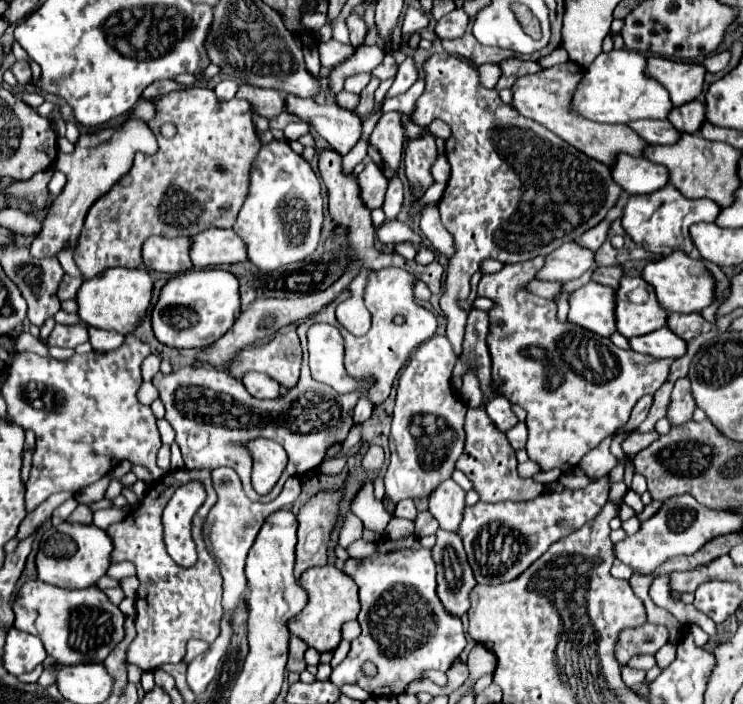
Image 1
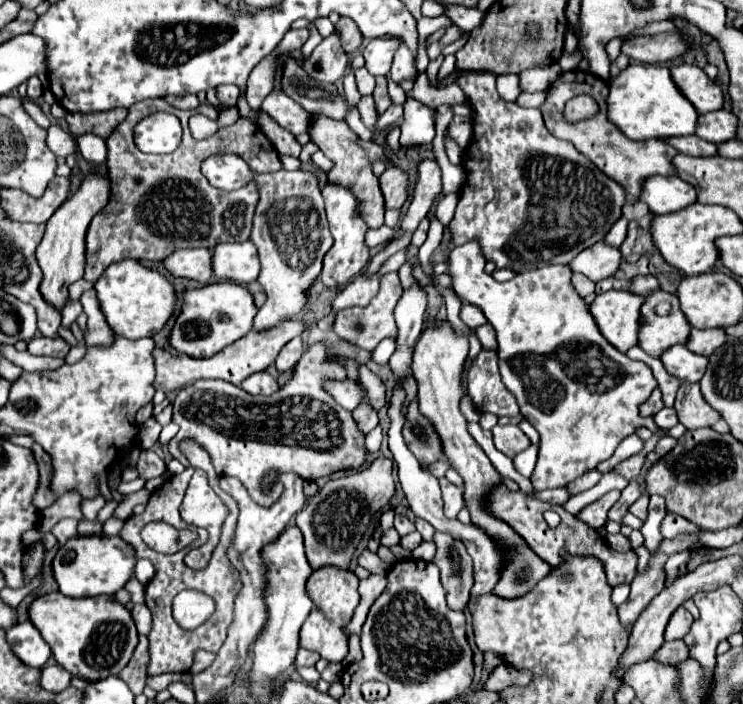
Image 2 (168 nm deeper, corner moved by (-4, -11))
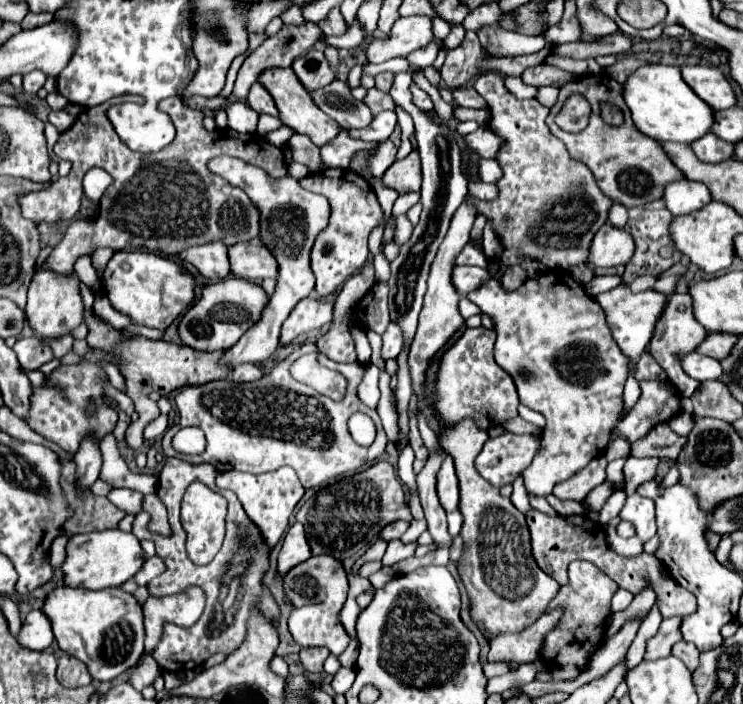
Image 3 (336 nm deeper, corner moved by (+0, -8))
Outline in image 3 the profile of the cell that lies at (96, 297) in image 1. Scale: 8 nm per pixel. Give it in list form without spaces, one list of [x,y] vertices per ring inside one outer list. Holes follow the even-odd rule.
[[[121,250],[113,254],[105,268],[105,294],[113,308],[129,314],[135,324],[149,328],[165,330],[179,314],[183,314],[195,298],[195,286],[197,278],[191,272],[185,272],[181,264],[153,252]]]

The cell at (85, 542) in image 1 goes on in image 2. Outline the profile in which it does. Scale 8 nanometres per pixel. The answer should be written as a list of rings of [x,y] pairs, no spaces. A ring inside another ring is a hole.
[[[89,535],[89,537],[71,537],[61,545],[53,557],[53,577],[59,585],[59,591],[67,597],[97,597],[97,595],[115,595],[123,585],[133,577],[135,551],[121,537],[107,535]]]

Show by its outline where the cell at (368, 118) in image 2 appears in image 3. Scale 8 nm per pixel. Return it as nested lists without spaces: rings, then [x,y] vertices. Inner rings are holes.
[[[371,88],[365,96],[365,104],[371,108],[373,114],[377,112],[383,112],[383,110],[395,110],[395,104],[393,104],[393,98],[377,88]]]

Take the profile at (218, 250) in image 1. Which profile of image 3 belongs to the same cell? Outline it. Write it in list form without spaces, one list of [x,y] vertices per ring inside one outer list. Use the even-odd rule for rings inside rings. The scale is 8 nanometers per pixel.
[[[259,238],[229,246],[229,262],[231,272],[237,278],[251,282],[277,278],[277,260]]]

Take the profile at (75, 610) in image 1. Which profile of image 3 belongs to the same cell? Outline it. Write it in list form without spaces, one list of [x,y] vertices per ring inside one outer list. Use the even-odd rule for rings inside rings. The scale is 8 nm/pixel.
[[[59,586],[47,596],[43,610],[51,618],[59,648],[85,662],[93,678],[99,682],[111,682],[137,664],[143,654],[143,608],[133,594],[121,588],[87,590]],[[111,590],[115,590],[115,594]]]

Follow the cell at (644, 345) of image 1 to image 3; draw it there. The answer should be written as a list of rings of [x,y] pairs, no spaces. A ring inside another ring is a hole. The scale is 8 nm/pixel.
[[[691,352],[687,356],[681,356],[681,366],[691,378],[695,378],[699,382],[719,380],[721,372],[723,372],[719,360],[713,360],[709,356],[701,356],[699,352]]]

